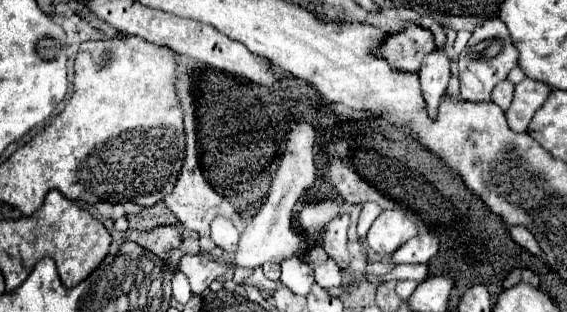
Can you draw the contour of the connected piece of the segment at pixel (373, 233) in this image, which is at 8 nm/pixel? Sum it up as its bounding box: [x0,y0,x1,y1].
[368,210,416,254]

